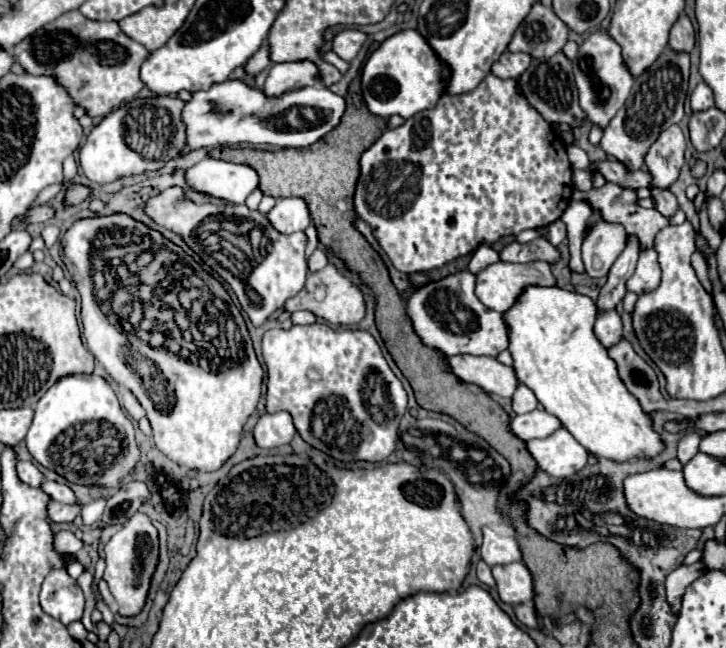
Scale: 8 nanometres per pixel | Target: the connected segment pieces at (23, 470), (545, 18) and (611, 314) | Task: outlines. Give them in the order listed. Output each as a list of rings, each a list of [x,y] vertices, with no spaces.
[[[20,461],[18,463],[18,477],[32,487],[40,487],[42,481],[44,481],[44,475],[40,473],[40,469],[36,465],[32,465],[30,461]]]
[[[536,3],[514,33],[508,51],[524,51],[532,57],[552,57],[564,47],[566,39],[566,23],[562,23],[552,9]]]
[[[616,309],[610,311],[600,311],[596,313],[596,323],[594,323],[594,335],[604,343],[604,347],[612,347],[616,339],[622,337],[622,319],[616,313]]]

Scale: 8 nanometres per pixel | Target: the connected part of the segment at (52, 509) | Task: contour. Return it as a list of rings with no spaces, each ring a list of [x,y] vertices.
[[[50,501],[50,503],[46,505],[46,515],[48,515],[48,519],[50,519],[52,523],[70,523],[70,521],[74,521],[76,515],[80,515],[80,509],[82,509],[82,505],[68,507],[68,505]]]

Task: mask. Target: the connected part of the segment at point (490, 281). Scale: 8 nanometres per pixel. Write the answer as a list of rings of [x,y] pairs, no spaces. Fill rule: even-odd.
[[[498,261],[476,275],[476,295],[492,311],[506,313],[518,301],[528,285],[552,287],[556,279],[544,261],[534,261],[528,265],[522,263],[504,263]]]

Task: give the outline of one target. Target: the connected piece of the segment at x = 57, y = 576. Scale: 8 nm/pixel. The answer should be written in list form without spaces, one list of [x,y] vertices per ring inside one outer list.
[[[52,569],[42,587],[40,587],[40,607],[50,617],[70,625],[82,619],[84,613],[84,593],[78,587],[76,579],[72,579],[66,569]]]

